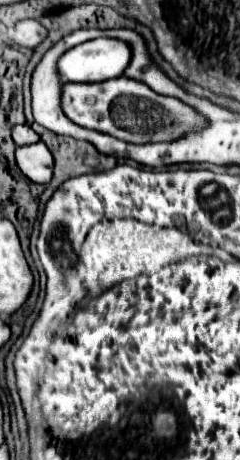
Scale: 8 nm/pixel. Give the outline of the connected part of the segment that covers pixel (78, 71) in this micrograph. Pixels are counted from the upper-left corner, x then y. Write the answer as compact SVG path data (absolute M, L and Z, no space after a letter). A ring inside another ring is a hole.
M94 39L68 49L58 59L63 83L94 83L120 77L128 65L128 45L118 39Z

